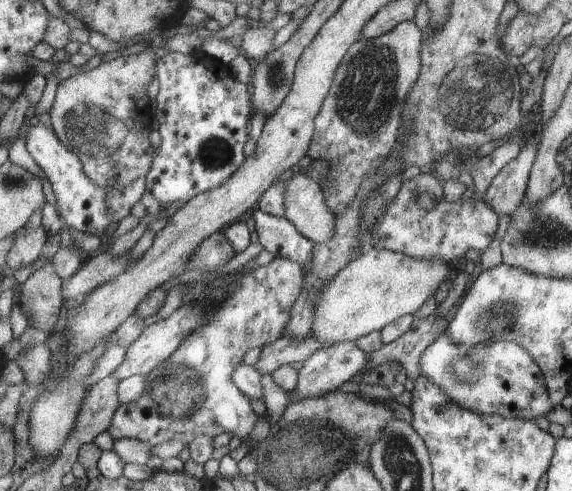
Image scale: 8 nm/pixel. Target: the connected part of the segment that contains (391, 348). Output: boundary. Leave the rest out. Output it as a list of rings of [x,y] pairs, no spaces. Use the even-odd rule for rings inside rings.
[[[435,311],[427,318],[415,314],[410,328],[402,336],[390,344],[383,343],[378,350],[368,354],[365,372],[380,365],[383,357],[390,363],[399,361],[407,372],[409,385],[412,385],[416,377],[422,374],[420,359],[423,352],[441,335],[450,319],[450,315],[441,318]]]

